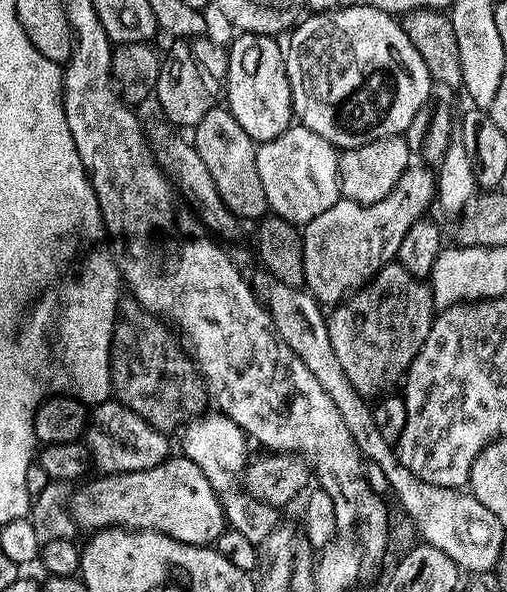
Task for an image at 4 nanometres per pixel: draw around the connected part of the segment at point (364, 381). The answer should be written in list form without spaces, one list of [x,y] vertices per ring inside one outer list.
[[[391,264],[375,274],[361,290],[355,290],[345,300],[329,311],[326,319],[328,337],[332,349],[348,376],[352,388],[363,396],[378,396],[394,377],[410,369],[412,360],[420,352],[424,340],[428,340],[428,332],[432,328],[436,311],[432,292],[423,279],[412,276],[402,266]]]

